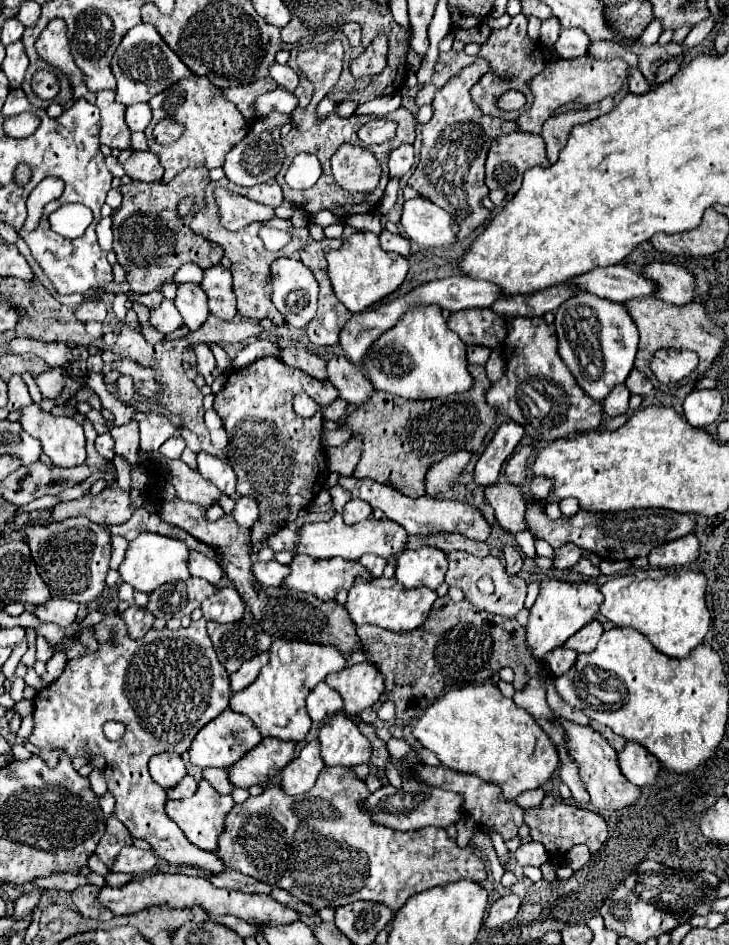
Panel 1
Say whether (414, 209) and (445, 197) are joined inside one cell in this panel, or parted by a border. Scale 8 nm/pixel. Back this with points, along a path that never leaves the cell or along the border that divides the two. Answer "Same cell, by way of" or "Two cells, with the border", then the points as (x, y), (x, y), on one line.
Two cells, with the border (420, 197), (430, 200), (433, 204), (451, 213), (454, 221), (459, 225), (458, 239)

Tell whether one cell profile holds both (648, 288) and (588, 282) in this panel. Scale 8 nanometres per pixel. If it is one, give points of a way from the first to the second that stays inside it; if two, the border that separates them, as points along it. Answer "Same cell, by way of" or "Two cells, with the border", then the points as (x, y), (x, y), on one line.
Same cell, by way of (618, 284)

